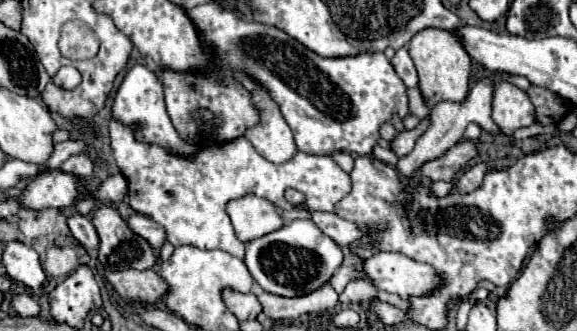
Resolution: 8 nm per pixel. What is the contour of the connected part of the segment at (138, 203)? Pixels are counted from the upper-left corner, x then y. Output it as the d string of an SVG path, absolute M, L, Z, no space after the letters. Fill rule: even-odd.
M111 121L111 147L117 167L129 183L129 205L137 213L143 213L157 221L165 233L167 243L193 245L197 249L223 249L239 259L245 255L245 243L237 239L225 205L231 199L243 195L257 195L273 201L279 209L291 209L285 199L285 189L297 189L305 195L305 207L309 211L333 211L335 203L351 191L349 175L329 157L297 153L291 161L275 165L263 159L245 137L235 143L223 143L223 147L211 147L205 143L203 149L193 157L177 157L155 145L143 145L135 139L129 127L119 121Z

